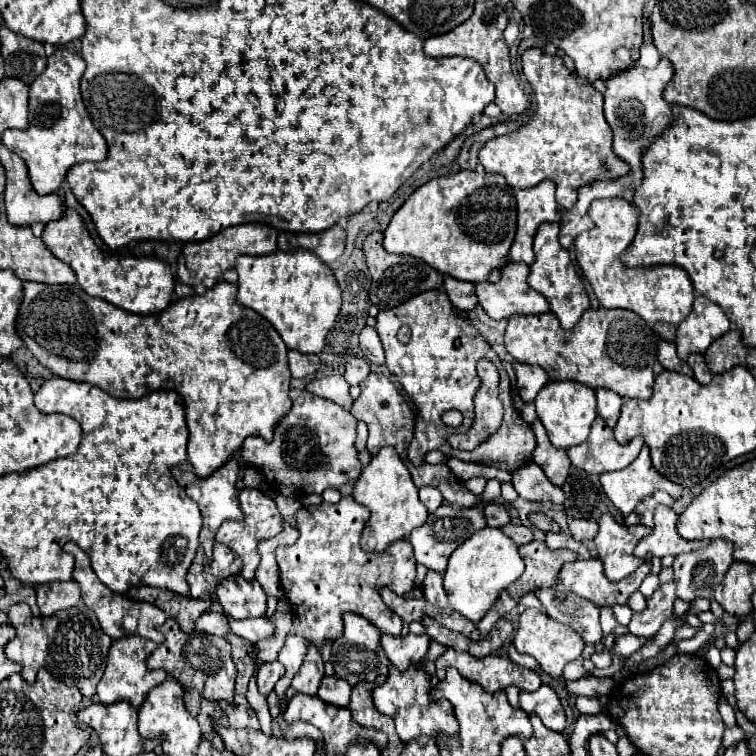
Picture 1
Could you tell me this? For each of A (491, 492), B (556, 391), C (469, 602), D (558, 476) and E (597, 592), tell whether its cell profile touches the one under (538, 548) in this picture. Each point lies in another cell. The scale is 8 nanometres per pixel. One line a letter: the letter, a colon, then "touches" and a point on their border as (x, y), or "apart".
A: apart
B: apart
C: touches (524, 565)
D: apart
E: touches (559, 573)

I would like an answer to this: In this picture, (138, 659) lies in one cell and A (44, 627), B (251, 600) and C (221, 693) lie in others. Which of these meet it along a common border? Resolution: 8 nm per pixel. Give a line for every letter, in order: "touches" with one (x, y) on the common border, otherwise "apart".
A: touches (104, 669)
B: apart
C: touches (155, 668)

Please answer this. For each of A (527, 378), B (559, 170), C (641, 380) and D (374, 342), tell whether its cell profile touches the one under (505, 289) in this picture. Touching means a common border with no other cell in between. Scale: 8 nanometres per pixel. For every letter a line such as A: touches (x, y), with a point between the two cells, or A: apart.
A: apart
B: apart
C: touches (528, 314)
D: apart

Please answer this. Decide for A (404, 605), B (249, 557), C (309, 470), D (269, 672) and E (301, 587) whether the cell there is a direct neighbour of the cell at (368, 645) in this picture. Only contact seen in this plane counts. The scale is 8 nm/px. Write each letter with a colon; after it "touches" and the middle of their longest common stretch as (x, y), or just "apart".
A: apart
B: apart
C: apart
D: apart
E: touches (363, 617)

